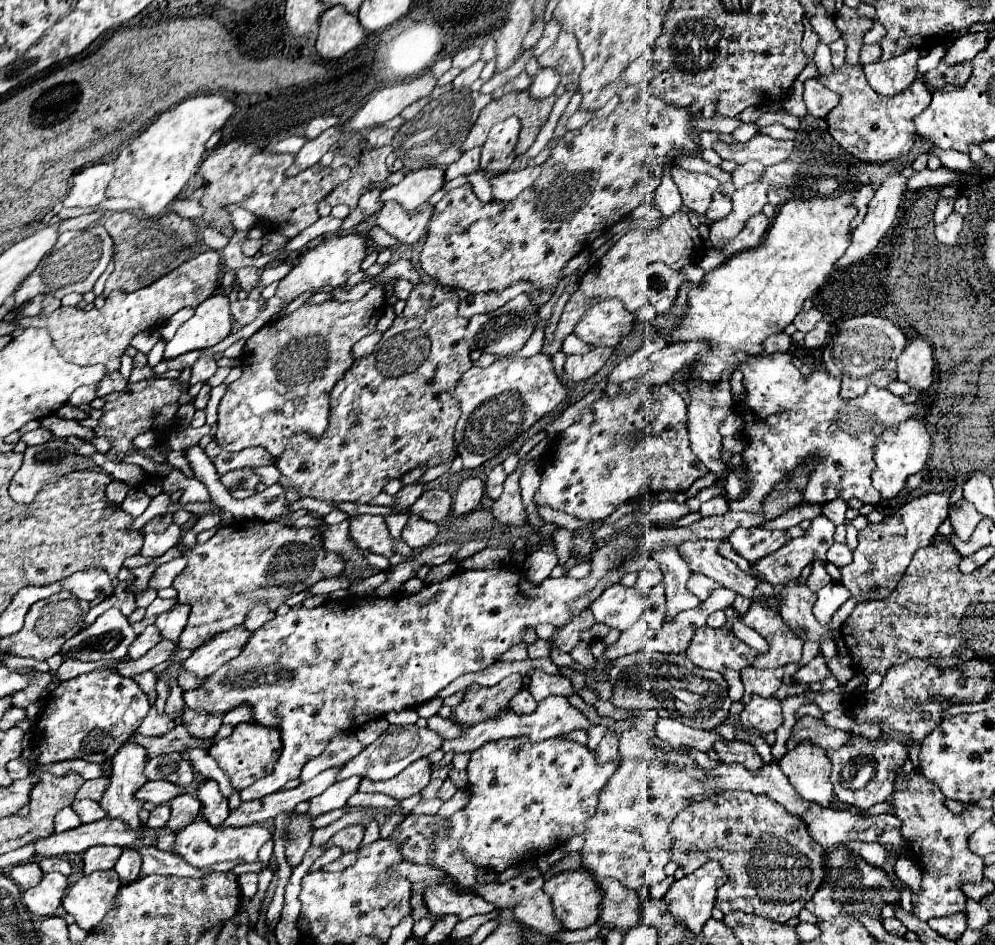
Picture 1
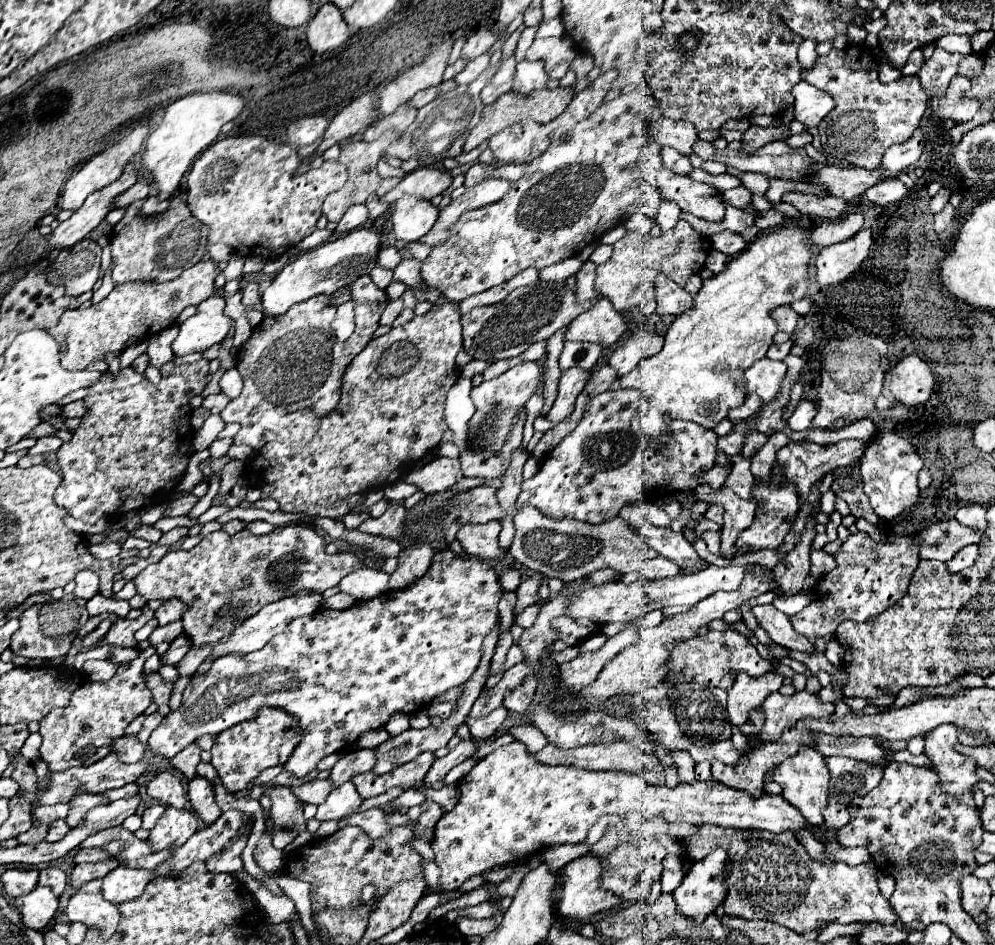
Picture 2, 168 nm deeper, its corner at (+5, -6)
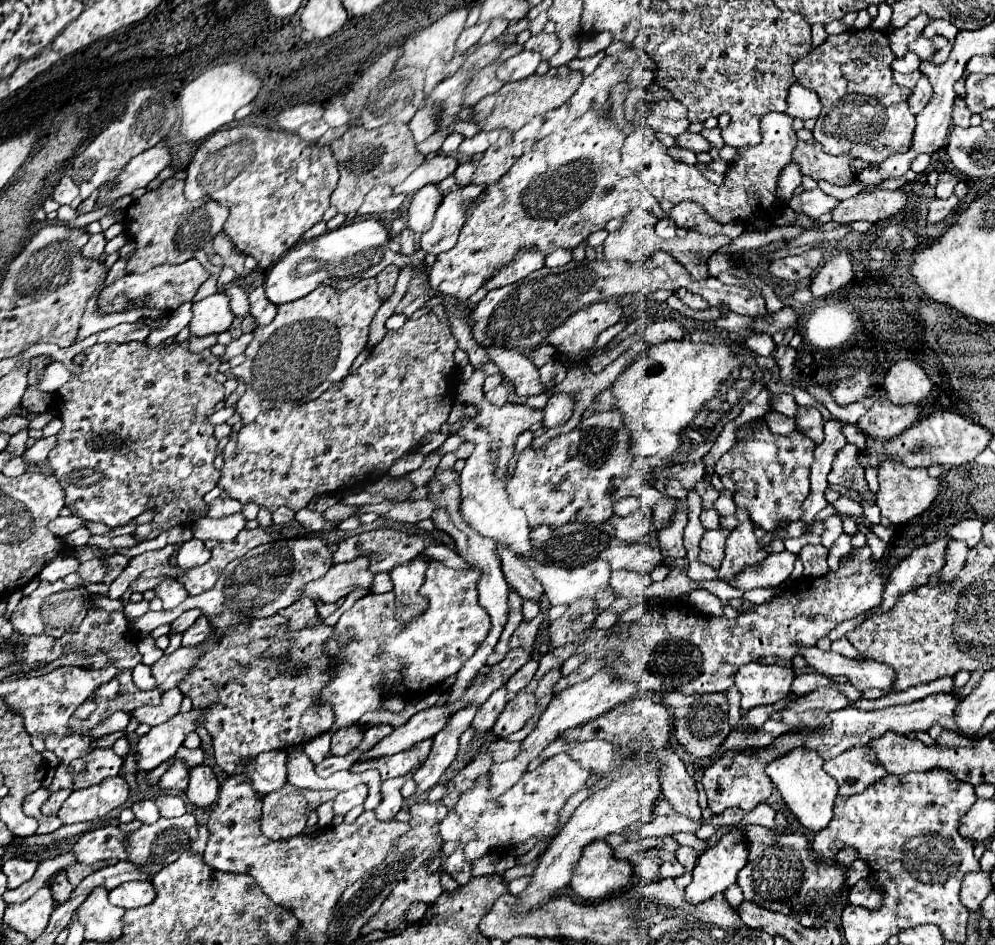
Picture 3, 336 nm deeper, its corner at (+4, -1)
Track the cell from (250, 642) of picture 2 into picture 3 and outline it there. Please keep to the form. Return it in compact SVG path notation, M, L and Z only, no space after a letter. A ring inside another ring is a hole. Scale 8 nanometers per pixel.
M359 556L351 562L335 564L329 568L325 576L307 584L303 596L309 596L309 598L319 596L323 602L337 602L339 598L345 598L357 588L369 590L375 578L375 572L369 570L369 564L371 560L365 556Z

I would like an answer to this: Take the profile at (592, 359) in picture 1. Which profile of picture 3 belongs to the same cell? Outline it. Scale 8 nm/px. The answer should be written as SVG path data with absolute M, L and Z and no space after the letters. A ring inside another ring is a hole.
M557 392L549 398L547 406L543 408L543 428L563 426L573 414L573 398L571 394Z

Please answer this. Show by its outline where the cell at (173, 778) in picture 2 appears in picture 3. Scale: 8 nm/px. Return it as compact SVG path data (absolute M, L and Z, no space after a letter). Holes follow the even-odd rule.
M163 794L155 802L157 802L159 814L163 818L179 818L179 816L183 816L187 812L183 798L181 796L175 796L175 794Z

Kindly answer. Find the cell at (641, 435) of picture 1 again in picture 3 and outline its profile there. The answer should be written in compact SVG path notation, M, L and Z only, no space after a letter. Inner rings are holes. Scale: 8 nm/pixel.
M617 410L589 414L585 416L575 430L569 434L561 434L551 438L543 448L533 450L531 446L519 454L515 476L507 482L509 502L515 508L525 510L529 526L537 528L547 524L551 528L559 528L569 522L593 522L601 524L609 520L613 514L613 504L627 496L637 496L641 484L653 480L653 468L649 466L649 458L633 458L629 452L629 432L623 424L623 418Z

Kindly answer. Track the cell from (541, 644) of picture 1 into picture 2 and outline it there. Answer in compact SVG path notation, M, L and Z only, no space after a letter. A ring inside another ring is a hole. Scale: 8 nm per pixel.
M512 645L512 647L510 647L510 651L508 651L508 655L506 655L504 669L510 669L510 667L512 667L512 665L516 665L518 661L524 661L524 653L522 653L522 649L520 649L518 645Z

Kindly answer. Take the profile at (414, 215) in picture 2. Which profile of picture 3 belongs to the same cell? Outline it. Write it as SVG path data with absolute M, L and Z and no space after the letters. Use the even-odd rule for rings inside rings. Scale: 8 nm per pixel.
M435 184L423 186L417 194L413 194L407 226L417 234L427 232L435 218L435 210L439 208L441 202L443 202L443 192Z

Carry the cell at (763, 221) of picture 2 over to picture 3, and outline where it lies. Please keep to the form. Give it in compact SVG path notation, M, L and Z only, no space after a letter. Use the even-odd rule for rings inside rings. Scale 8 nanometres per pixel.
M819 188L805 190L803 194L791 198L791 210L801 212L801 214L807 214L811 218L819 218L821 214L835 210L837 204L839 204L837 198L821 192Z

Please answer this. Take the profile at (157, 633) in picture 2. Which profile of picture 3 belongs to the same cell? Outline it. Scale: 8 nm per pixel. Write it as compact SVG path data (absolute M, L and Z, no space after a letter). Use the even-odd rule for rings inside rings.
M189 610L189 612L181 614L181 616L171 624L171 630L175 630L175 632L185 632L199 616L201 616L199 610Z

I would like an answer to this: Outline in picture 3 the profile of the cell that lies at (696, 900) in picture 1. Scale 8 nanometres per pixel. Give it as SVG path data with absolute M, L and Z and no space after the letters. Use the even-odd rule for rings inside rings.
M731 828L725 836L719 838L719 842L709 848L695 864L693 868L693 880L691 884L685 888L685 900L689 900L691 904L701 904L711 900L717 892L725 892L735 880L737 880L737 872L747 864L747 838L739 828Z

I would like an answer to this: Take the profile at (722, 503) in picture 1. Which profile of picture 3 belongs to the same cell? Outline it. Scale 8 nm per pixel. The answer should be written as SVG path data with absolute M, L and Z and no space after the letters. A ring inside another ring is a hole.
M723 490L719 494L719 498L715 500L715 510L721 514L721 516L727 516L727 514L735 514L735 504L731 500L731 492L729 490Z

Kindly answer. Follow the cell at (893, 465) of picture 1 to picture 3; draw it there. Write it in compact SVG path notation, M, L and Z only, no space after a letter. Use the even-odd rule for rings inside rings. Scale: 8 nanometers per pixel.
M883 462L879 466L879 492L875 504L881 510L881 516L891 520L893 524L903 524L917 514L925 512L931 502L937 498L941 488L941 480L931 478L925 468L907 468L905 464L893 464L893 462Z

